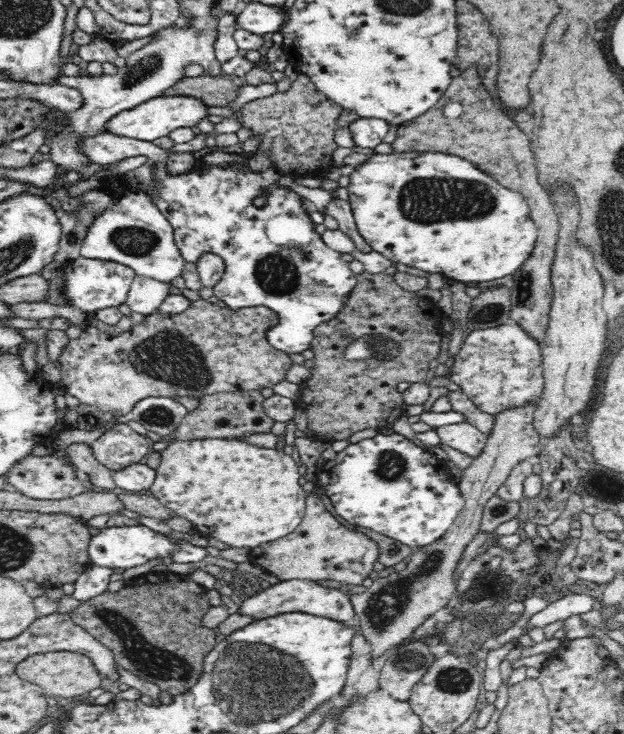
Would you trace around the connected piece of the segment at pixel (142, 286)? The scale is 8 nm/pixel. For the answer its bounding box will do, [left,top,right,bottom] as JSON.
[126,275,170,315]

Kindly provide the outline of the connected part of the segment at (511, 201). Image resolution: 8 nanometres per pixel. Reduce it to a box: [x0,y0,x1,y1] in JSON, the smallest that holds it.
[347,152,538,283]

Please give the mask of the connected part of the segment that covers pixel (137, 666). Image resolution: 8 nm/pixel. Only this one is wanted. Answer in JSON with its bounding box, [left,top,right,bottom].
[68,571,217,697]

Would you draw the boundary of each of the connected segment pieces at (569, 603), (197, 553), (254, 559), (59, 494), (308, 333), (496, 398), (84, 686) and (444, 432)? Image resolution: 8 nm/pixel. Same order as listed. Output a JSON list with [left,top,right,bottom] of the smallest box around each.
[[523,594,598,636],[88,525,209,571],[250,490,378,585],[3,453,85,500],[151,161,357,354],[446,322,544,415],[17,651,102,698],[435,422,487,458]]

